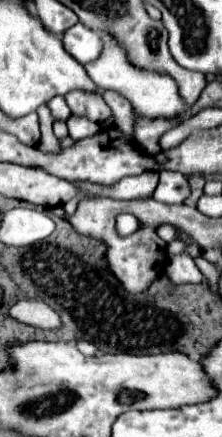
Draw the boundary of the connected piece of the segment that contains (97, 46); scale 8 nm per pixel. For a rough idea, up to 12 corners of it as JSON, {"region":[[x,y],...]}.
{"region":[[76,23],[62,35],[64,49],[86,65],[102,51],[94,31]]}

